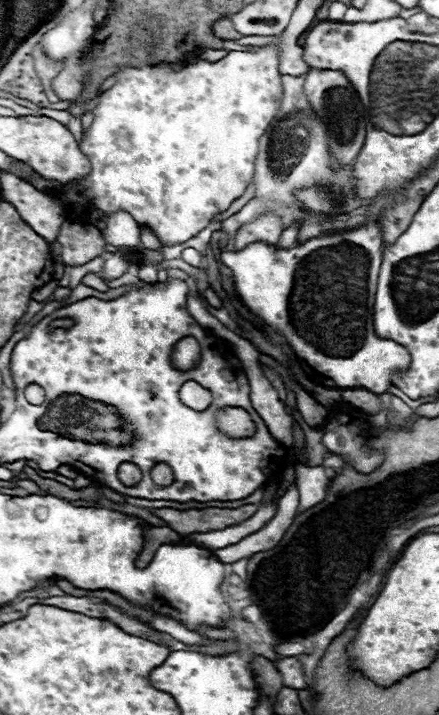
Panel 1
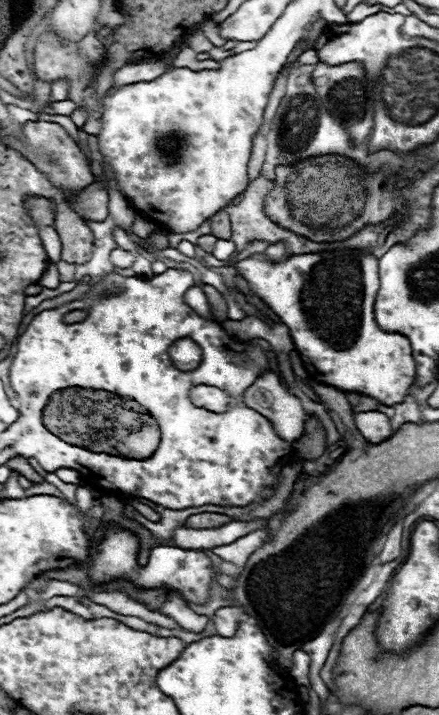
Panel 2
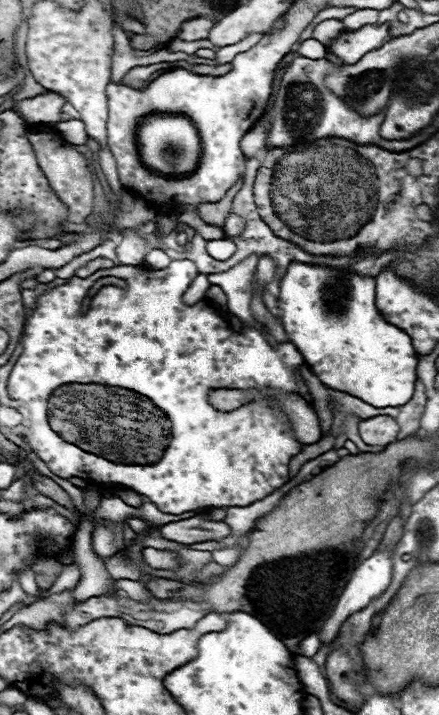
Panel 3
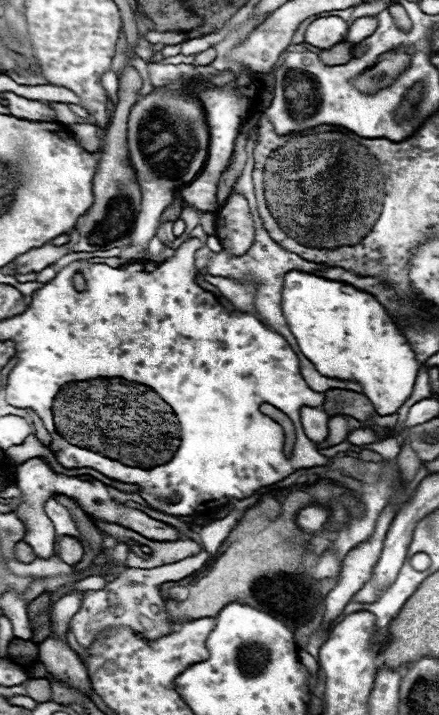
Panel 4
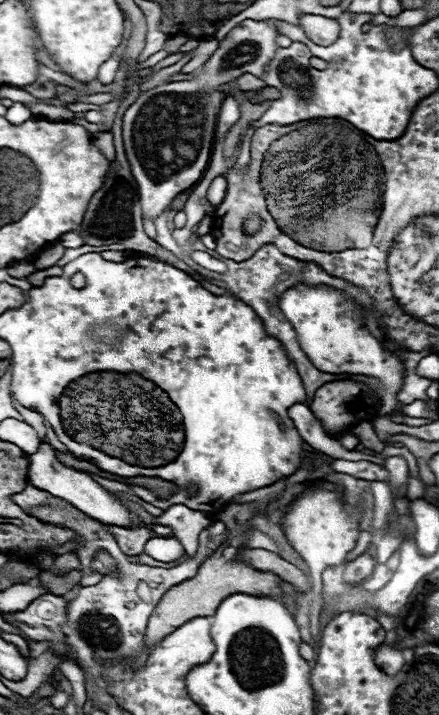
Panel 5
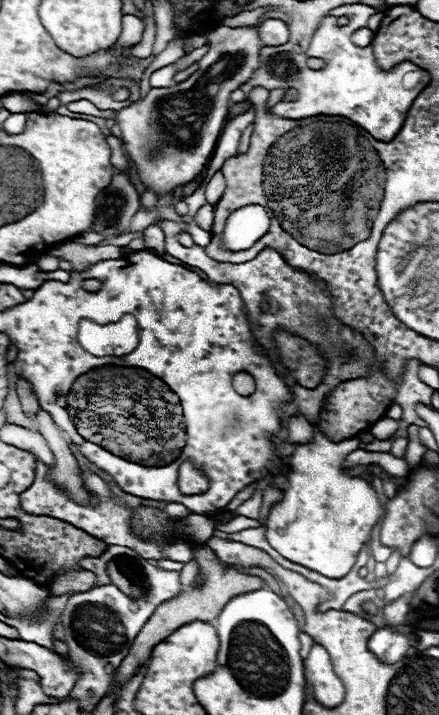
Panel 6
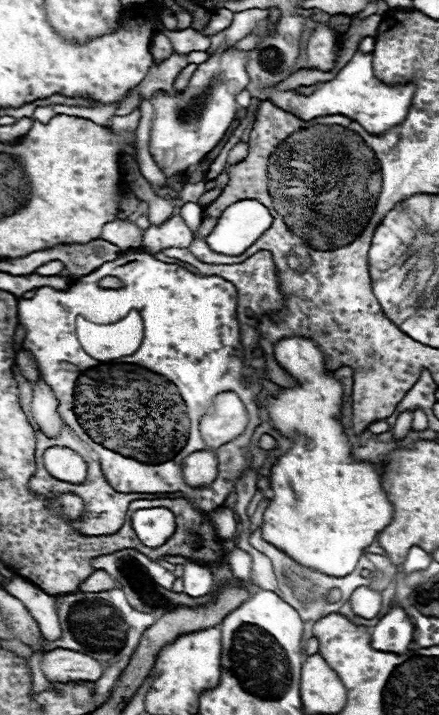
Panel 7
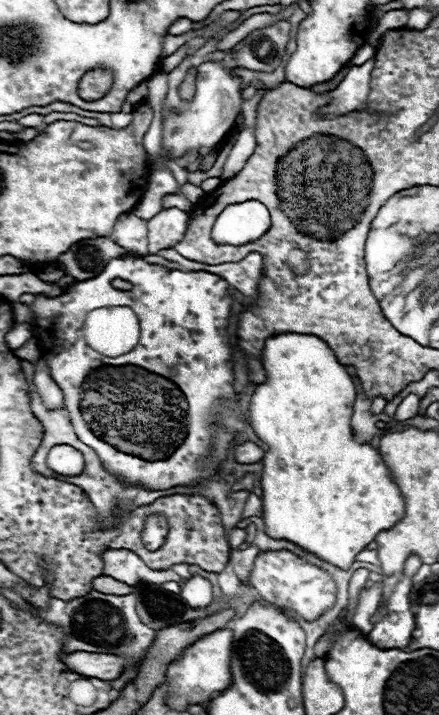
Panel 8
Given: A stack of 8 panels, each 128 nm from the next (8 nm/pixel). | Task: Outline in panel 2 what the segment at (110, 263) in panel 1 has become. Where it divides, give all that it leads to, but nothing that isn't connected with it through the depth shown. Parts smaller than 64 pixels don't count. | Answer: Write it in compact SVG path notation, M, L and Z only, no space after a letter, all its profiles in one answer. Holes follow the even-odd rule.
M116 248L116 250L112 250L110 260L112 260L112 264L114 264L116 268L130 268L130 266L134 264L134 260L136 260L136 254L126 252L126 250L122 250L122 248Z

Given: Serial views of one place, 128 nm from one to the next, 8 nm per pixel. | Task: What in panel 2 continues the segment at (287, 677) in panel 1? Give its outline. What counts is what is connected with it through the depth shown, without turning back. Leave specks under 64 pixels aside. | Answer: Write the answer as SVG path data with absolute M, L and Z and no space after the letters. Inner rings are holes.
M296 650L292 656L292 668L290 668L290 676L296 682L296 686L306 686L310 690L310 682L308 682L308 670L310 670L310 656L302 650Z

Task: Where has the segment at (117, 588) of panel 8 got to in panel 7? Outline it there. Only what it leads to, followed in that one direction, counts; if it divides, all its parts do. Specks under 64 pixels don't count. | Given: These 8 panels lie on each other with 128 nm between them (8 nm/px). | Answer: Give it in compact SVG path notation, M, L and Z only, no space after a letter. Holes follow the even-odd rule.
M94 570L78 588L78 592L84 592L84 590L110 590L114 588L114 580L110 574L106 574L104 570Z

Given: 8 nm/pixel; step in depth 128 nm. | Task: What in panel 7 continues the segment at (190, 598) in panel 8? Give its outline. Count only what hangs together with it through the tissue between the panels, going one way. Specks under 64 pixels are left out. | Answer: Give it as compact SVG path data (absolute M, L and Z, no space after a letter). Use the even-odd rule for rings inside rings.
M186 562L184 564L184 592L188 596L204 596L212 592L214 586L214 576L208 566L198 564L198 562Z

